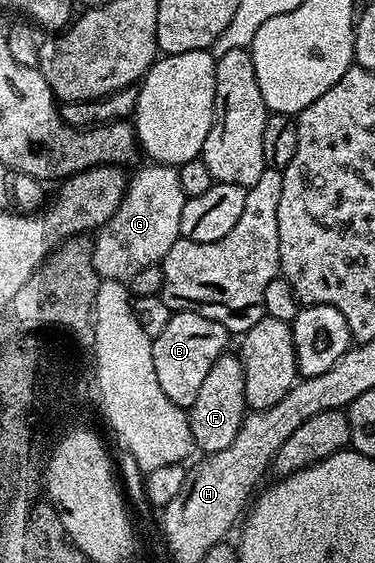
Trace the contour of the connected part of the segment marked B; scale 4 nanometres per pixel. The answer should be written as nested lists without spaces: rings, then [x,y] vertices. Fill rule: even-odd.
[[[187,310],[171,313],[164,332],[152,340],[152,368],[156,372],[156,380],[160,380],[160,388],[164,388],[164,396],[168,396],[172,404],[188,408],[192,400],[196,400],[212,364],[216,364],[218,357],[227,349],[226,338],[228,332],[224,324],[208,320],[208,316]]]

